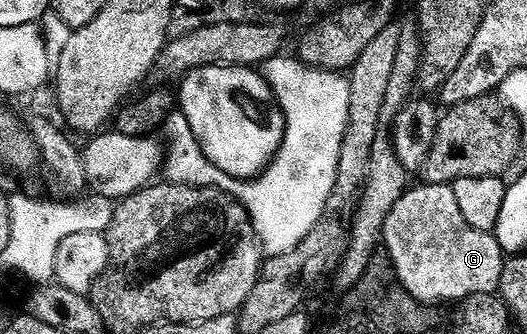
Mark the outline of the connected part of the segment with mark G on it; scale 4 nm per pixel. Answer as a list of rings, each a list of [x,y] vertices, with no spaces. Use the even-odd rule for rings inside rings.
[[[423,182],[421,186],[411,186],[406,194],[400,197],[400,201],[396,201],[382,230],[384,249],[394,262],[402,287],[408,289],[408,293],[412,293],[412,297],[416,297],[421,303],[435,305],[445,304],[445,299],[461,301],[473,295],[495,294],[502,285],[504,262],[504,252],[498,244],[498,238],[489,231],[472,229],[472,225],[464,221],[451,184]]]

